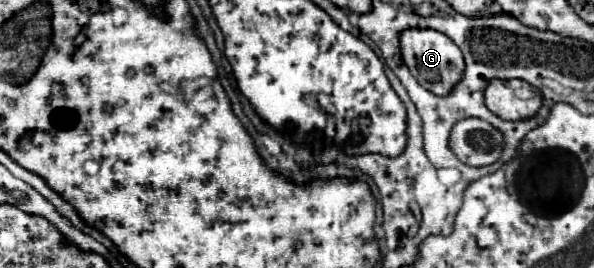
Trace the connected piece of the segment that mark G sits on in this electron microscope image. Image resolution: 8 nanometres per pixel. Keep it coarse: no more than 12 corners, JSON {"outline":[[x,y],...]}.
{"outline":[[432,28],[400,32],[410,74],[430,92],[460,82],[460,48]]}

